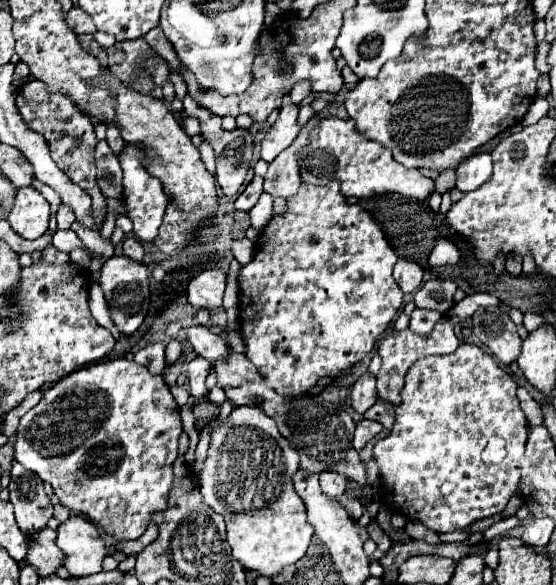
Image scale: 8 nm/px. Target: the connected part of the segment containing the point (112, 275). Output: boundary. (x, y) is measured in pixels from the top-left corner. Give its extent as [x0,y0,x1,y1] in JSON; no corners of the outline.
[100,256,150,334]

